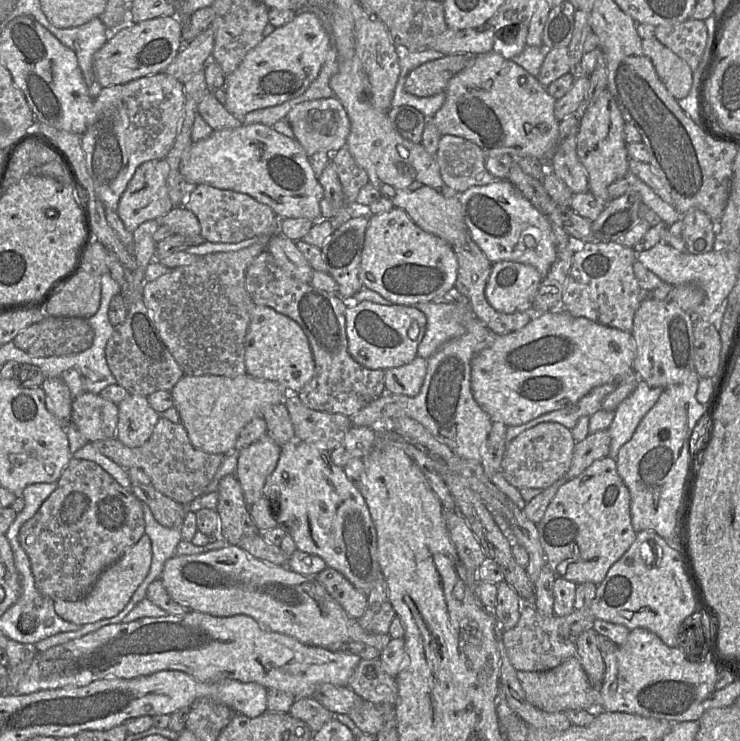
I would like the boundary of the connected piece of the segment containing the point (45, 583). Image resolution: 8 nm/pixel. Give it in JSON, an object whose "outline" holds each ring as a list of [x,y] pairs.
{"outline":[[[71,457],[57,482],[57,488],[19,531],[19,543],[29,558],[38,591],[52,600],[77,601],[85,597],[100,574],[145,534],[142,503],[98,464]]]}

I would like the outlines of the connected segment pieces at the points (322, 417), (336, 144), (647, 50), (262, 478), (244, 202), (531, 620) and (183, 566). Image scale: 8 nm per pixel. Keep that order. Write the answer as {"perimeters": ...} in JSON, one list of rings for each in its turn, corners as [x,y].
{"perimeters":[[[[289,394],[284,405],[289,412],[296,437],[330,453],[342,443],[352,426],[348,416],[310,409],[296,394]]],[[[336,97],[300,103],[288,113],[286,120],[308,157],[318,151],[333,154],[346,147],[347,137],[350,133],[350,120],[345,108]]],[[[655,36],[643,39],[642,49],[671,95],[677,100],[685,98],[692,85],[693,71],[690,66]]],[[[268,434],[239,452],[236,476],[248,510],[264,497],[263,487],[277,466],[280,452],[281,447]]],[[[198,184],[182,207],[197,217],[201,228],[200,236],[211,243],[239,243],[267,234],[276,217],[269,206],[247,194],[215,188],[208,184]]],[[[523,601],[520,618],[515,627],[501,632],[500,638],[507,656],[517,671],[540,672],[551,670],[576,655],[575,639],[560,634],[561,617],[545,616],[534,605]]],[[[235,545],[198,555],[175,555],[165,562],[160,579],[170,597],[175,602],[189,608],[190,611],[202,612],[215,617],[250,616],[262,630],[291,636],[305,645],[334,651],[343,642],[358,641],[382,652],[392,639],[389,634],[366,632],[358,620],[347,615],[315,576],[305,576],[286,566],[277,566],[258,560]]]]}

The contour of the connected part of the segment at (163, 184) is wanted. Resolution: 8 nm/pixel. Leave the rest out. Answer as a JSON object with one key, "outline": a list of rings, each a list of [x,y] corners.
{"outline":[[[164,159],[150,160],[137,167],[118,203],[118,215],[125,228],[134,232],[139,225],[164,216],[173,209],[167,187],[169,166]]]}

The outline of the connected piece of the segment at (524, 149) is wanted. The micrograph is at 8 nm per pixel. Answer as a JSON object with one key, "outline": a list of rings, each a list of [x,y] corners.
{"outline":[[[496,51],[476,55],[472,62],[456,74],[445,90],[445,102],[433,117],[433,124],[441,135],[467,139],[479,146],[486,156],[510,155],[513,158],[534,157],[549,159],[560,142],[559,122],[554,114],[556,99],[537,78],[520,65],[505,59]]]}

